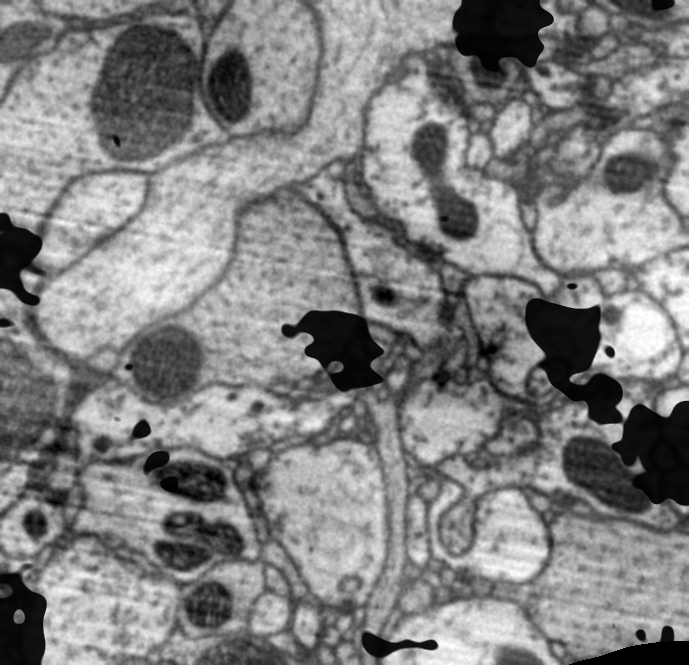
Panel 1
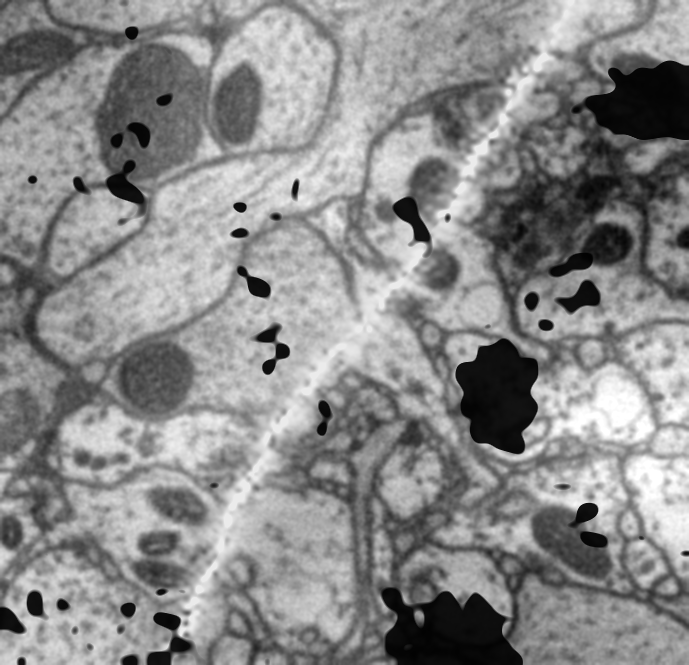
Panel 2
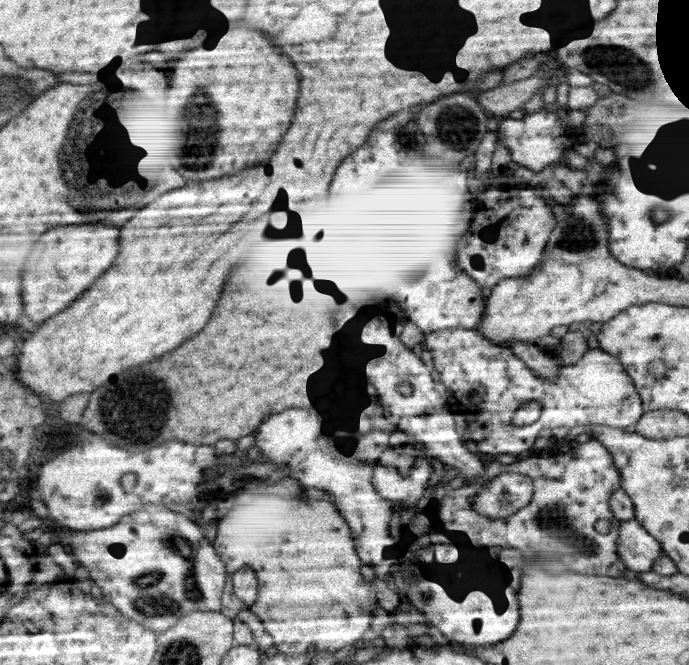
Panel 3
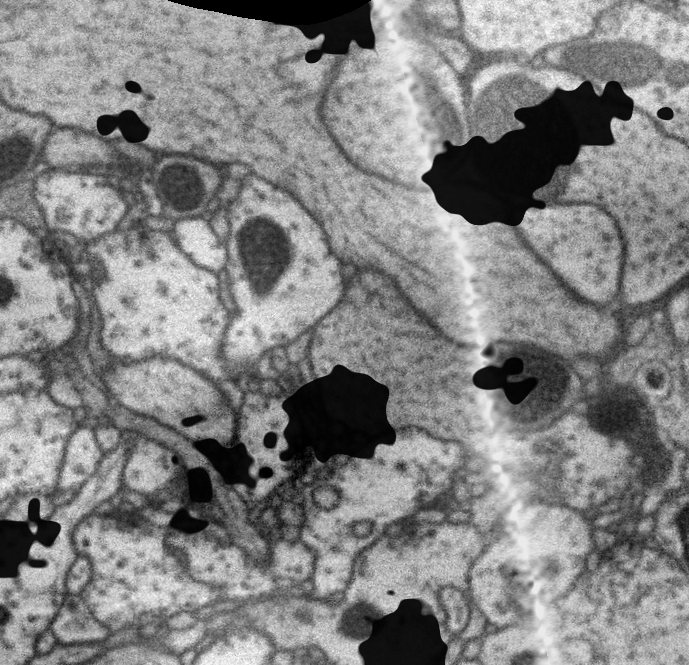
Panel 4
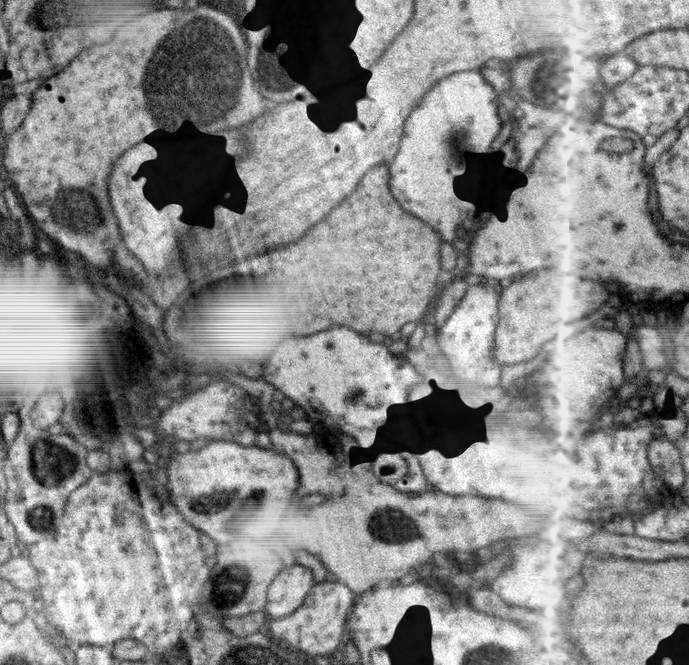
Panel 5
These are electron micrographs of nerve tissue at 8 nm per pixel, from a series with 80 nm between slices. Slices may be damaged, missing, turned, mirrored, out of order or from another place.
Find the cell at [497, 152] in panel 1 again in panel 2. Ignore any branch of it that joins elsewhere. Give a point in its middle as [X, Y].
[504, 179]

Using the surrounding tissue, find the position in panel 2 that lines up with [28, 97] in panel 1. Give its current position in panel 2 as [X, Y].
[33, 108]

